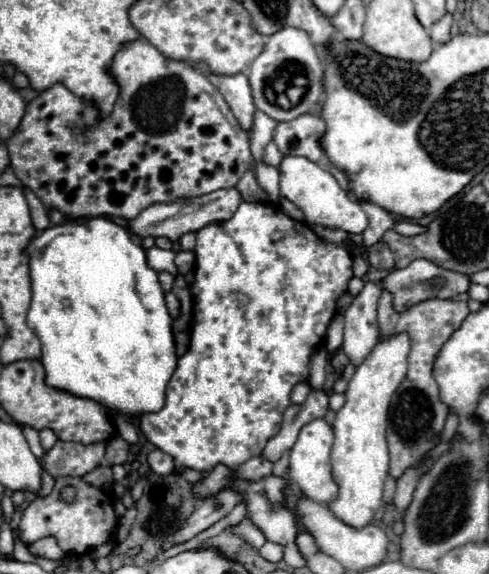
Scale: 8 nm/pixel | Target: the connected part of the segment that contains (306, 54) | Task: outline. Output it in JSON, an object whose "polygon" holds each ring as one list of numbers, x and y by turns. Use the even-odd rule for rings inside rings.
{"polygon":[[281,28,281,32,275,32,273,36,269,36,263,52,253,60,253,66,251,66,251,74,249,74,249,82,251,82,251,90,253,90,253,102,259,110,263,110,267,116,279,120,279,122,285,122,285,120,293,120,301,114,305,114,309,110,311,104,315,104,321,94,323,94,323,64,317,56,317,50,313,46,313,42,309,40,309,34,301,28],[281,72,289,72,293,76,305,76,309,80,307,84,307,92,303,94,303,98,299,100,297,106,291,106,289,110,283,110,281,106,275,104,275,98,267,98,265,94,265,86,269,82,269,78,275,78,279,76]]}

